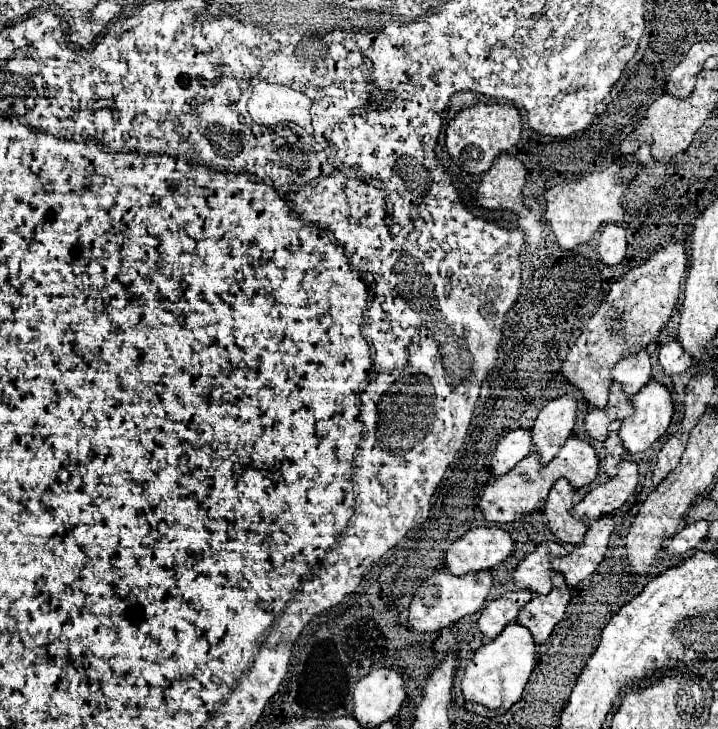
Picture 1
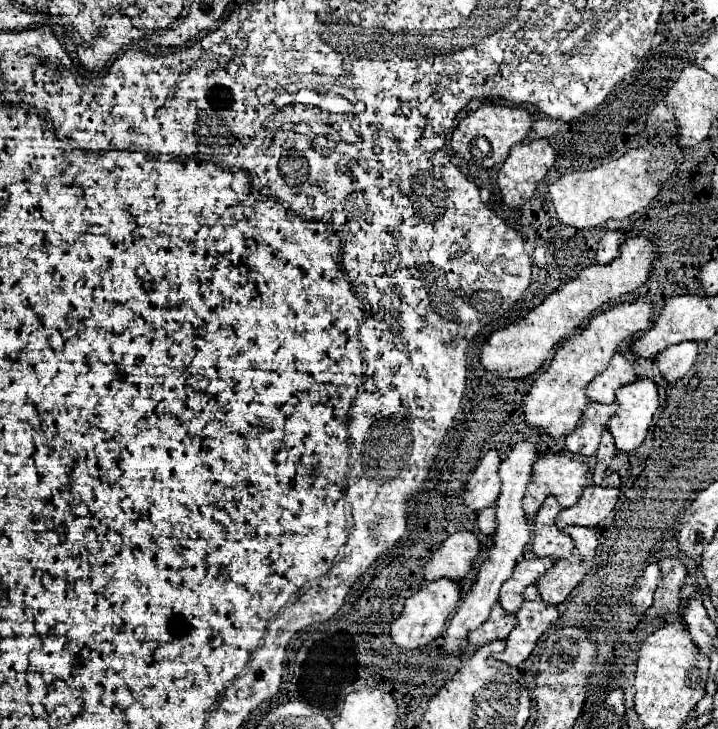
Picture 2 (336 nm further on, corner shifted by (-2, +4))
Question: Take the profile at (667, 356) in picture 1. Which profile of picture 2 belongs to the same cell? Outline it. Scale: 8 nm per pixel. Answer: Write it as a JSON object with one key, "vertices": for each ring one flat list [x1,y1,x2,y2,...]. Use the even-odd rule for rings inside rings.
{"vertices":[[684,342,676,344,672,348,666,348,656,356,658,370,666,378,666,382,676,382,688,374,692,364,698,356,698,344,696,342]]}

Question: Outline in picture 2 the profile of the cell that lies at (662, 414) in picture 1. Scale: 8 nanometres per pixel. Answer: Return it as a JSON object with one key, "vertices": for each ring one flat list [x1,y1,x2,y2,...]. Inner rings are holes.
{"vertices":[[642,378,616,390,618,412,608,420,606,430,614,436,614,444,622,452,638,448,648,428,652,426,654,412,658,410,658,388,652,380]]}

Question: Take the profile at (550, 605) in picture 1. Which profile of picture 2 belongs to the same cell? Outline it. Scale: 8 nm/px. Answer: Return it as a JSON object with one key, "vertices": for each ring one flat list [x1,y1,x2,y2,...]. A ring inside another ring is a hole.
{"vertices":[[536,586,524,588,524,604,516,614,518,624,506,638,506,650,496,656,498,660,518,666,522,660,530,656,536,646,536,640,546,632,546,628,558,618,558,610,554,606,544,604]]}

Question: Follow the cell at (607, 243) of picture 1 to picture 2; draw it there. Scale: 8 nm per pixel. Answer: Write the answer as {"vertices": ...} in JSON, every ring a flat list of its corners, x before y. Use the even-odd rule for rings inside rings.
{"vertices":[[606,232,604,238,598,242,598,248,596,248,596,262,598,264,610,264,612,260,616,260,618,256,618,250,620,248,620,238,616,232]]}

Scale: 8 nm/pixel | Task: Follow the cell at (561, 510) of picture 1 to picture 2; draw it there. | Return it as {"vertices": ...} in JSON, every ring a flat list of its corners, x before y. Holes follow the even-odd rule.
{"vertices":[[548,496,548,500,542,504,540,512,536,514,534,528,532,528,532,550,536,556,548,556,548,558,568,558,572,554,572,540,568,534,560,532,554,524,556,514,560,512,560,506,556,498]]}

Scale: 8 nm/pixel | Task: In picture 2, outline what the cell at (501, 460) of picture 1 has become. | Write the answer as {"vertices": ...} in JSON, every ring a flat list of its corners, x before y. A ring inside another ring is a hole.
{"vertices":[[498,450,488,452,484,460,476,466,476,472,472,472,472,480,468,480,468,488,464,488,464,506,468,506,476,516,480,510,494,506,498,492,500,492,500,476,498,476,498,466,500,466,500,454]]}

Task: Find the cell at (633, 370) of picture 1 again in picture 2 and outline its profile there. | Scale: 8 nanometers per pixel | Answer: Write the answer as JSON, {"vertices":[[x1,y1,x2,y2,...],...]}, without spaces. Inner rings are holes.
{"vertices":[[614,354,608,368,588,384,586,396,592,402,612,404,614,390,624,386,624,384,632,384,634,380,636,380,636,374,634,374,632,362,628,362,622,354]]}

